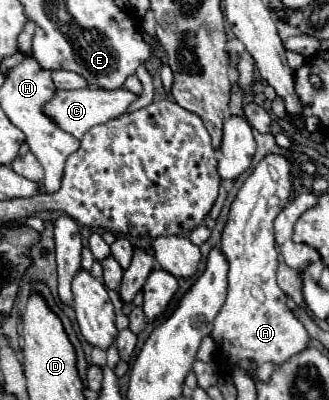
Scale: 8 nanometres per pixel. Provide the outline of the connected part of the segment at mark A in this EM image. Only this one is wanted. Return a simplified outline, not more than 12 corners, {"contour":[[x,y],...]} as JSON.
{"contour":[[268,154],[222,232],[228,298],[210,336],[268,382],[306,350],[276,284],[290,162]]}

